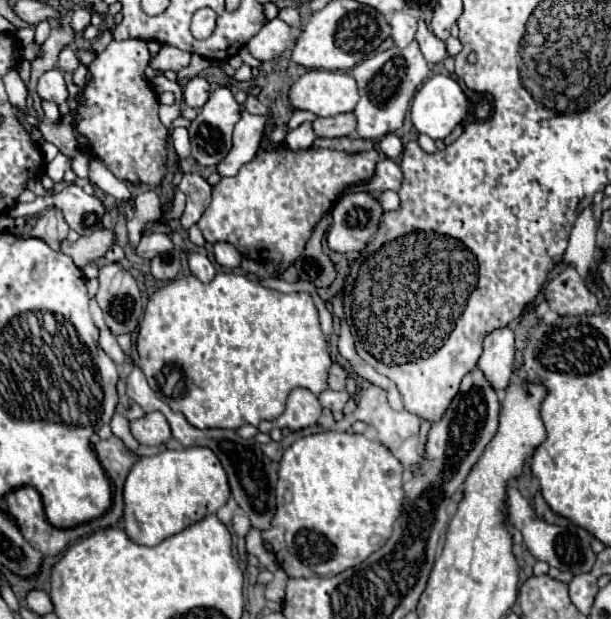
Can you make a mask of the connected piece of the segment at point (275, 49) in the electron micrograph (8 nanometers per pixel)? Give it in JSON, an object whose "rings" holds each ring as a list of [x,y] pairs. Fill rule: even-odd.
{"rings":[[[272,19],[248,41],[246,47],[258,61],[270,61],[280,55],[292,41],[292,29],[282,19]]]}

